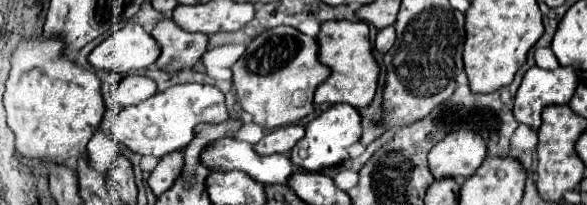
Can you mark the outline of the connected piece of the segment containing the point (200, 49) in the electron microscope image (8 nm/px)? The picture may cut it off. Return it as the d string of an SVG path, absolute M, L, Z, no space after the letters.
M163 18L161 22L157 22L151 30L151 36L157 40L161 48L157 66L165 72L177 72L195 66L195 62L207 50L205 34L185 32L171 18Z

